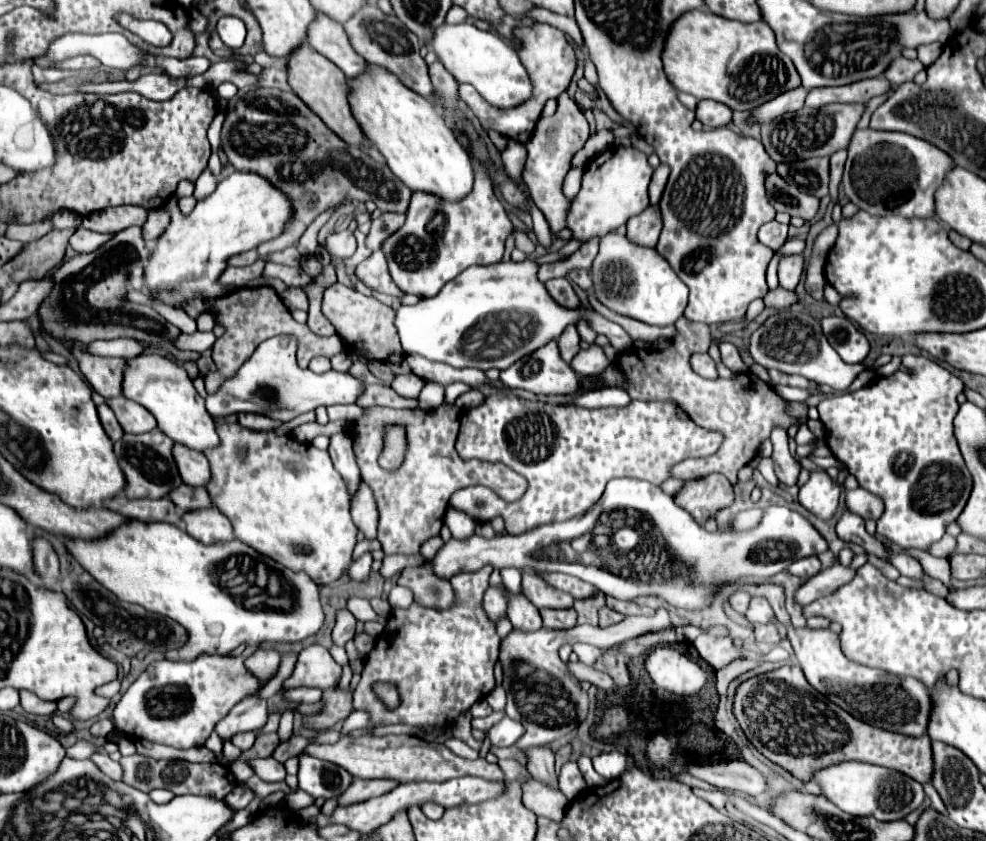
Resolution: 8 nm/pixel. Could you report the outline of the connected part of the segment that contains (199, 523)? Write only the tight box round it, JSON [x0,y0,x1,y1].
[182,507,236,545]

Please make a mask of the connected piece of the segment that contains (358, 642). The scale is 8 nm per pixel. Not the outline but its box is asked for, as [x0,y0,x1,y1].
[353,632,375,657]

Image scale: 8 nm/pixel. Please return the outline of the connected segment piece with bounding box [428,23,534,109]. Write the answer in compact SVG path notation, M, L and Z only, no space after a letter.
M444 23L442 27L436 29L434 39L430 41L428 47L436 51L438 61L444 63L444 67L460 83L470 83L488 103L500 109L522 105L532 97L534 83L530 81L526 67L522 67L518 51L514 49L514 45L504 41L494 31L482 31L472 23L458 23L458 25Z

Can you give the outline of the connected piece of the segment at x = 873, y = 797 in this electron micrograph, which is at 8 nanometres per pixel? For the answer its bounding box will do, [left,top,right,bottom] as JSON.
[814,763,924,821]

